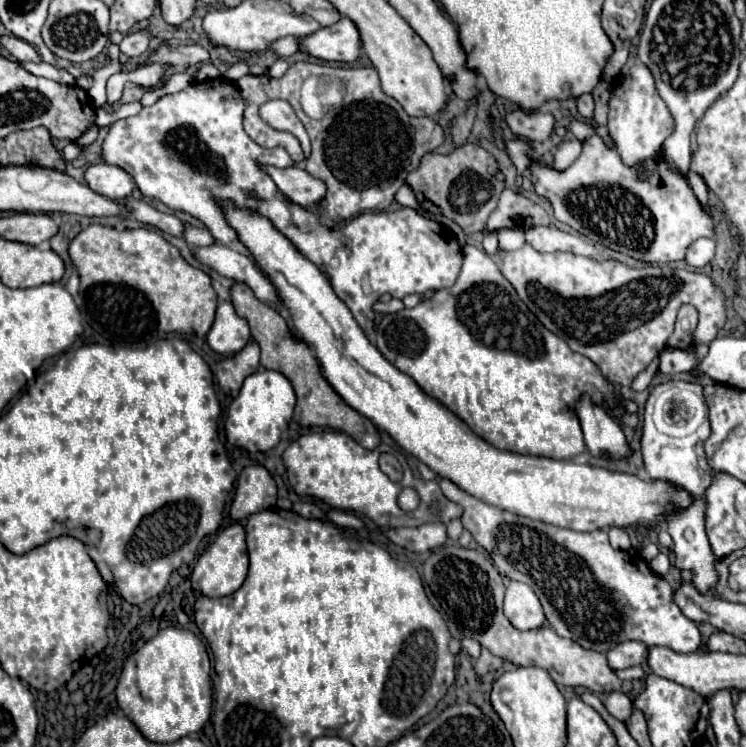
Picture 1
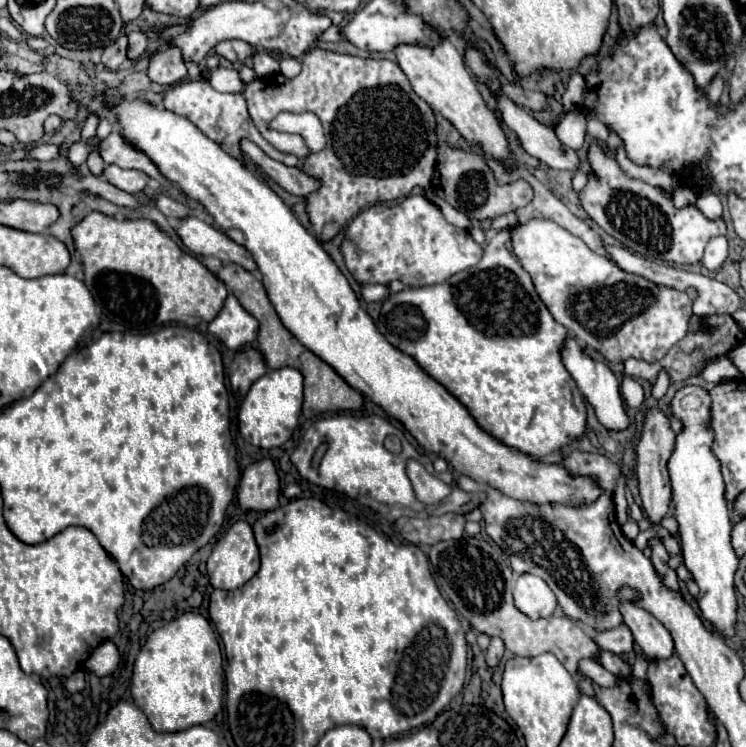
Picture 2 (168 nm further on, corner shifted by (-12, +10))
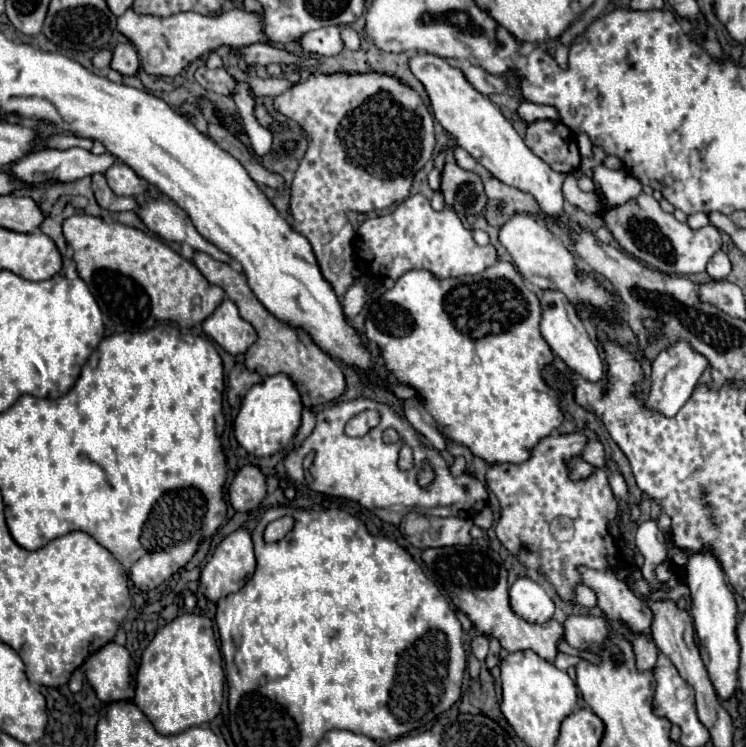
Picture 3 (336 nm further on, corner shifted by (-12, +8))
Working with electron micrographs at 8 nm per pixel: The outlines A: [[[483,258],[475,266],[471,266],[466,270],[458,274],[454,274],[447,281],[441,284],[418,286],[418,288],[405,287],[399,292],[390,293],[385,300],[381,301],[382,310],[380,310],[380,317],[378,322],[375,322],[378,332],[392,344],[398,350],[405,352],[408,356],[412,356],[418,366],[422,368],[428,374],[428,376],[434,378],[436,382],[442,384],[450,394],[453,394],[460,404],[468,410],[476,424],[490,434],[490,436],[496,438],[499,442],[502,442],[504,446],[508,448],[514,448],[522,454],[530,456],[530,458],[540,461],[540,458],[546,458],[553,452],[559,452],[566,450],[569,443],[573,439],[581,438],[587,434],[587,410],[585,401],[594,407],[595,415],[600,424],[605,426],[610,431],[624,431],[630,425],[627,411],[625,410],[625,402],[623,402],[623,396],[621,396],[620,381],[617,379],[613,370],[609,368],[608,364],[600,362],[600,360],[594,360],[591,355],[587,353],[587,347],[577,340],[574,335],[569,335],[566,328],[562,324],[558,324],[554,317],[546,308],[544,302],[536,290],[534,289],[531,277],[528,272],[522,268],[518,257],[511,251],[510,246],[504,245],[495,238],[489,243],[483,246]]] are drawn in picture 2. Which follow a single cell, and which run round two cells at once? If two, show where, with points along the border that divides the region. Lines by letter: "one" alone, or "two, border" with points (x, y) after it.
A: two, border (569, 335), (561, 344), (559, 354), (561, 362), (571, 375), (584, 401)

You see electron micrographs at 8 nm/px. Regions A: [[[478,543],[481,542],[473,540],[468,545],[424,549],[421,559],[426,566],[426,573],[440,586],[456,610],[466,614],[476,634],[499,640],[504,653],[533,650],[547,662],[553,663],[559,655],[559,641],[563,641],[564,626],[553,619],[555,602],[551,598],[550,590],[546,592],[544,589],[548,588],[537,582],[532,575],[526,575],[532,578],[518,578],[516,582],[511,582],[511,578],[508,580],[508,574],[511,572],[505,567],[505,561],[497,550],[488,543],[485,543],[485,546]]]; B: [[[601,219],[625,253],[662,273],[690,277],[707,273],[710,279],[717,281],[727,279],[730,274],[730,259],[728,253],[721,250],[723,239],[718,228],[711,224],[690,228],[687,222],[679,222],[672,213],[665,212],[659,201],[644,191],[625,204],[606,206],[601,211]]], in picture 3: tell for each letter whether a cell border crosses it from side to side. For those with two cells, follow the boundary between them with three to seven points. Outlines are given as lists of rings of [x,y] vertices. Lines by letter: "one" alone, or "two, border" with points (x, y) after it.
A: two, border (510, 581), (508, 587), (509, 603), (521, 617), (527, 621), (538, 623), (552, 619)
B: two, border (720, 249), (707, 261), (704, 268), (705, 272)

